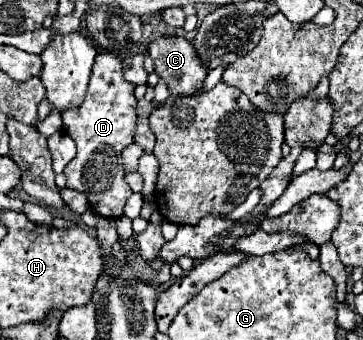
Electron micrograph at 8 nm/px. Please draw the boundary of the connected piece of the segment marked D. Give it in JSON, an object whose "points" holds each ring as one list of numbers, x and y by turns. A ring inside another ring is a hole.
{"points":[[101,50,95,56,85,100,81,106,73,106,61,114,63,132,77,144,77,156,67,164,63,172,67,178,67,188,83,192,89,200,89,206,103,218,119,218,127,198,133,194,123,178,125,170,121,162,121,152,133,142,135,134,137,100,133,96,133,88,133,84,123,80,119,56]]}

